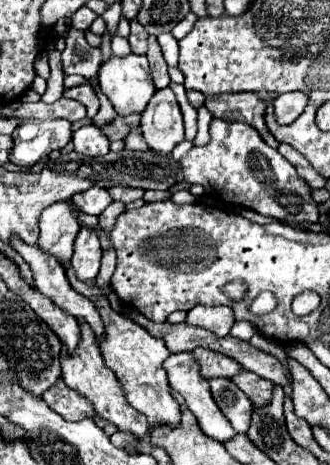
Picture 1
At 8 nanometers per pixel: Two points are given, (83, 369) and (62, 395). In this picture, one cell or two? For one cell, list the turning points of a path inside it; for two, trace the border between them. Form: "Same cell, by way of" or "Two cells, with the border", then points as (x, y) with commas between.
Two cells, with the border (62, 380), (67, 384), (67, 387), (88, 399), (95, 413), (100, 418), (113, 424), (118, 429), (118, 432)

